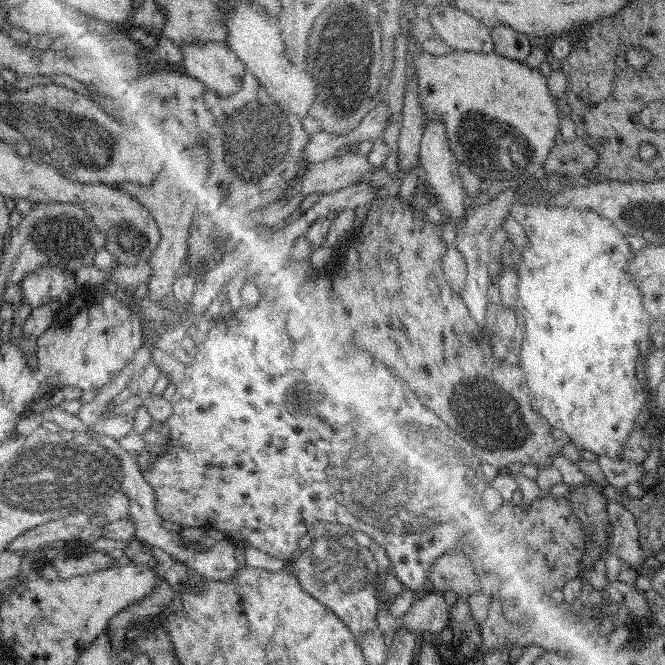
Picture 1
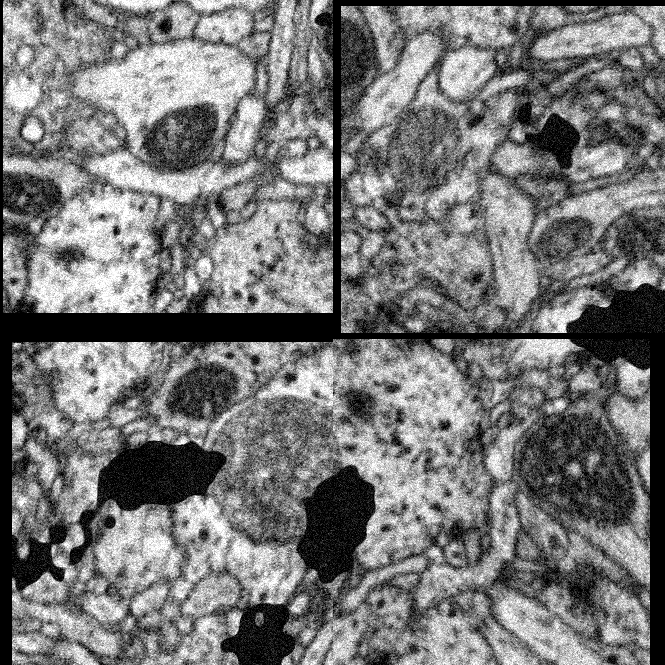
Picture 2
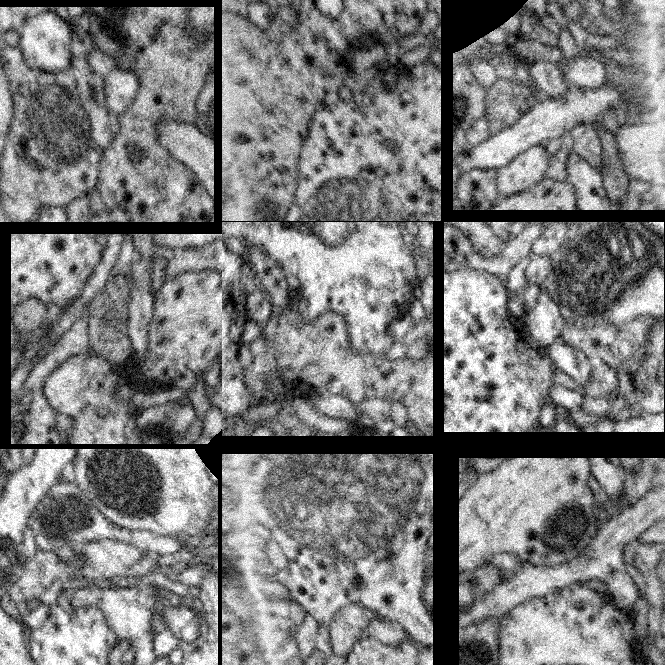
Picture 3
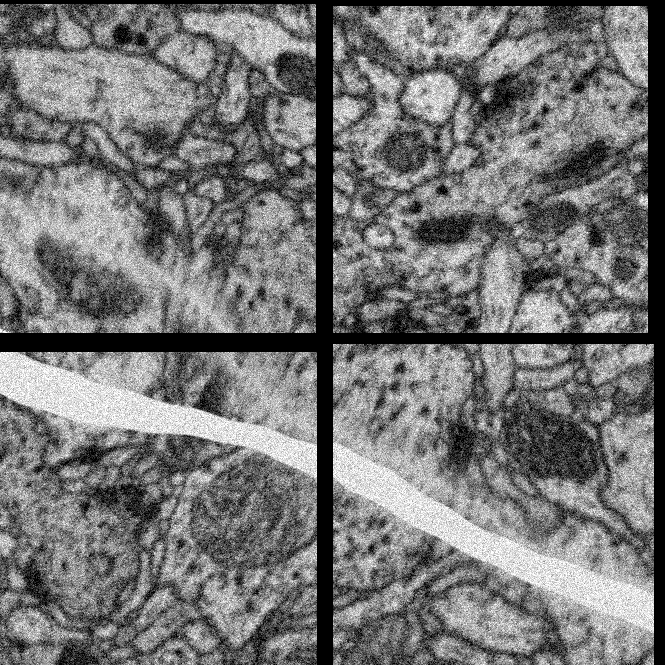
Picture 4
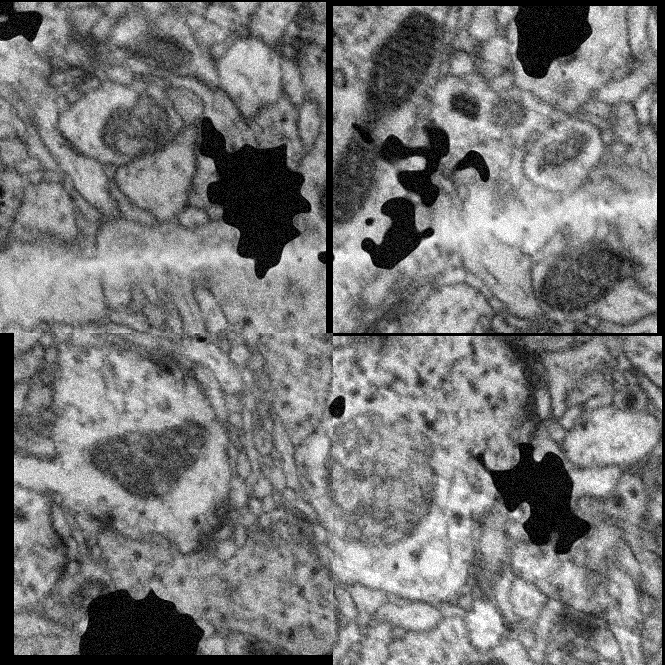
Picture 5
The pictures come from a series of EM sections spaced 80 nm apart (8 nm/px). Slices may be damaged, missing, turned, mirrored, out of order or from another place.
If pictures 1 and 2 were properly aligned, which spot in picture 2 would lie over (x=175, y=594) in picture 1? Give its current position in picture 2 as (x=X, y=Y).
(x=488, y=621)

